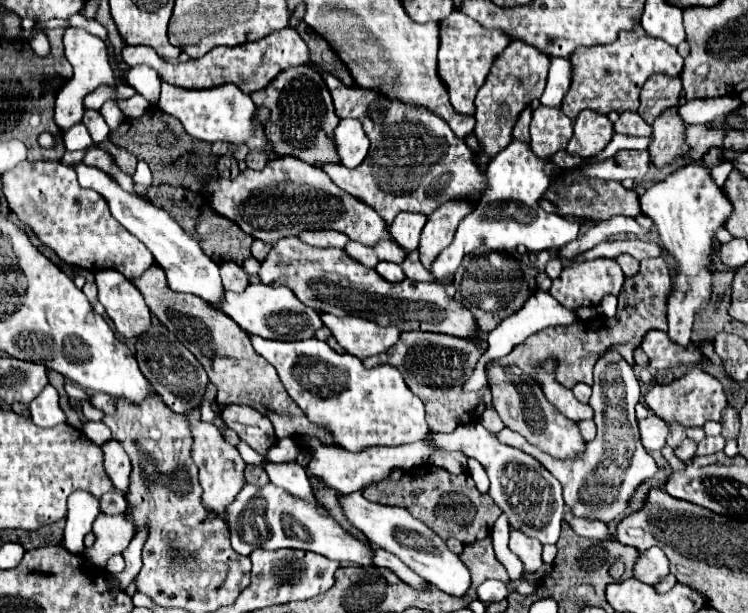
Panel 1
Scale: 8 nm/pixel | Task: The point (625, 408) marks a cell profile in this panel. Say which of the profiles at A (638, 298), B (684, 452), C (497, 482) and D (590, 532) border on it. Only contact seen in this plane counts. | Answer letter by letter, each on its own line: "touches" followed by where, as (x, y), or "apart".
A: touches (606, 353)
B: apart
C: touches (538, 462)
D: touches (585, 518)

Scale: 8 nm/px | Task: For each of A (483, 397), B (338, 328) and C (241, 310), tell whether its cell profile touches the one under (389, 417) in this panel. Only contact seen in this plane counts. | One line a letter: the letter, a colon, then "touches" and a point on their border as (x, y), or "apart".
A: touches (405, 383)
B: touches (354, 356)
C: touches (278, 339)

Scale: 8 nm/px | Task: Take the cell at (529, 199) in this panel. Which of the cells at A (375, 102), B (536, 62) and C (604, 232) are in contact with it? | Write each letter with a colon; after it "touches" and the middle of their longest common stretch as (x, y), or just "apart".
A: touches (482, 188)
B: touches (497, 154)
C: touches (570, 241)

